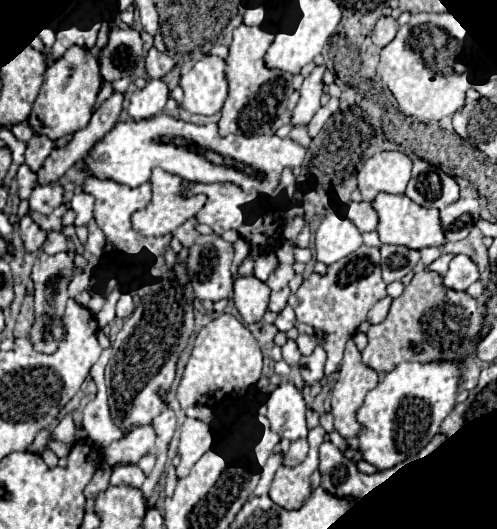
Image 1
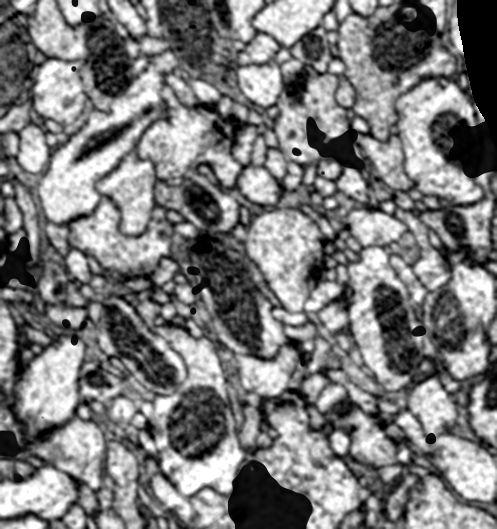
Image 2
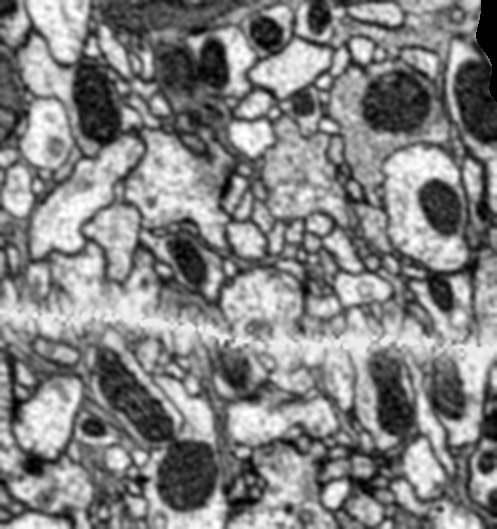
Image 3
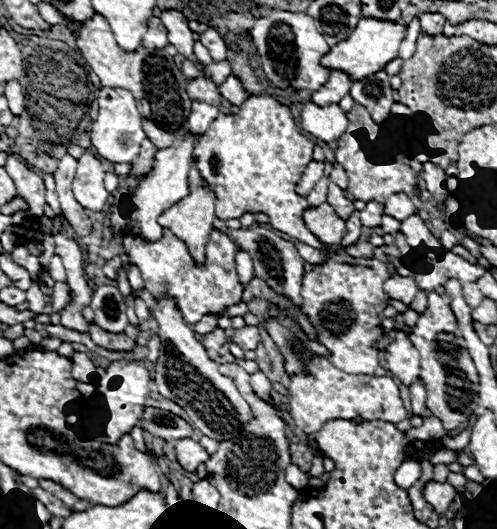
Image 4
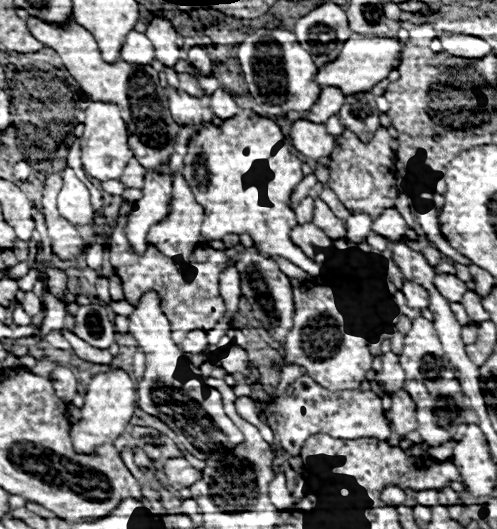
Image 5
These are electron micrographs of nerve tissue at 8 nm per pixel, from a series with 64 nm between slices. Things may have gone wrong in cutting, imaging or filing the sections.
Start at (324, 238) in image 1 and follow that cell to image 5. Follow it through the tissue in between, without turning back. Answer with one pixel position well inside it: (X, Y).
(311, 138)

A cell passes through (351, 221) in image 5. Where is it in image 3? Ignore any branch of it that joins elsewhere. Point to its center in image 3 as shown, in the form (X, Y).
(296, 231)

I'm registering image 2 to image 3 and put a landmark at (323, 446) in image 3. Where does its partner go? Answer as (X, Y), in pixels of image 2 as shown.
(332, 388)

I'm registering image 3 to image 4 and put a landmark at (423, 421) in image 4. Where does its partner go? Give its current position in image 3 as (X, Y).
(359, 439)

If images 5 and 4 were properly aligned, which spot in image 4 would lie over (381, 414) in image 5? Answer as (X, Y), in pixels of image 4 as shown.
(398, 395)

